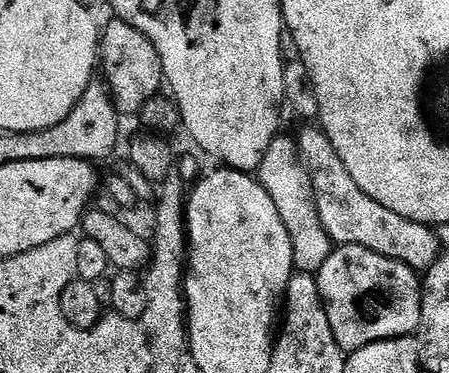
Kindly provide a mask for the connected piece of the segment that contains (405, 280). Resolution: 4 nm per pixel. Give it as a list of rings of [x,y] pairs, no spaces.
[[[345,243],[334,249],[331,256],[328,254],[322,260],[323,268],[317,271],[317,278],[335,335],[344,348],[354,349],[386,339],[414,336],[425,319],[425,283],[422,278],[419,280],[420,272],[400,259],[382,255],[365,245]]]

